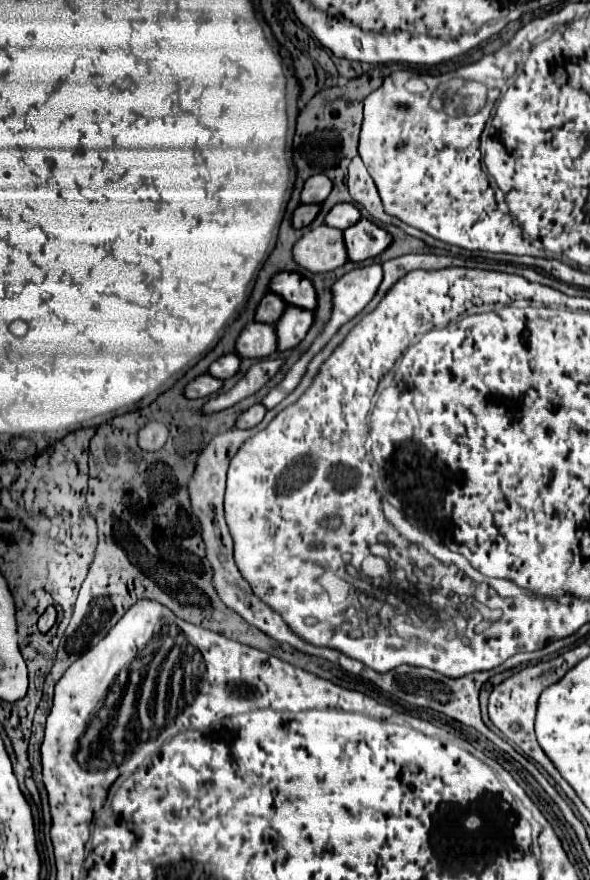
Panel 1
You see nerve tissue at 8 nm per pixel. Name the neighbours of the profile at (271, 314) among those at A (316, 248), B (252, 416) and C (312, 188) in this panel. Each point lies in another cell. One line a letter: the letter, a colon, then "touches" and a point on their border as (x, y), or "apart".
A: apart
B: apart
C: apart

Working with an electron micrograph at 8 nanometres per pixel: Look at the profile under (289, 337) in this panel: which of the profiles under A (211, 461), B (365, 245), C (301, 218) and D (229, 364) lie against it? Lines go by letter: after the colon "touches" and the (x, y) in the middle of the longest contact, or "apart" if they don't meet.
A: apart
B: apart
C: apart
D: apart

